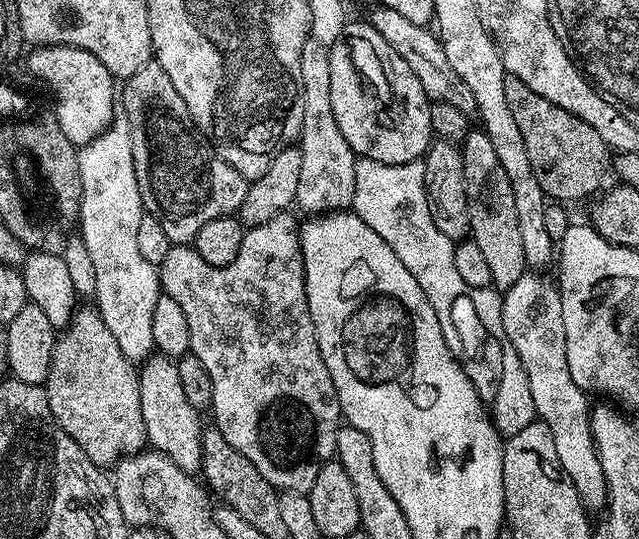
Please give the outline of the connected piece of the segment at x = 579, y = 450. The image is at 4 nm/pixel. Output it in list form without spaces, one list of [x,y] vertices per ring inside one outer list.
[[[525,272],[518,284],[503,291],[500,304],[503,337],[526,372],[535,417],[550,428],[550,436],[554,436],[554,452],[566,476],[570,476],[574,488],[578,488],[584,509],[600,512],[607,507],[608,489],[590,428],[590,398],[585,390],[574,384],[574,376],[570,376],[570,364],[566,364],[566,324],[562,324],[559,285],[540,274],[543,273]]]

